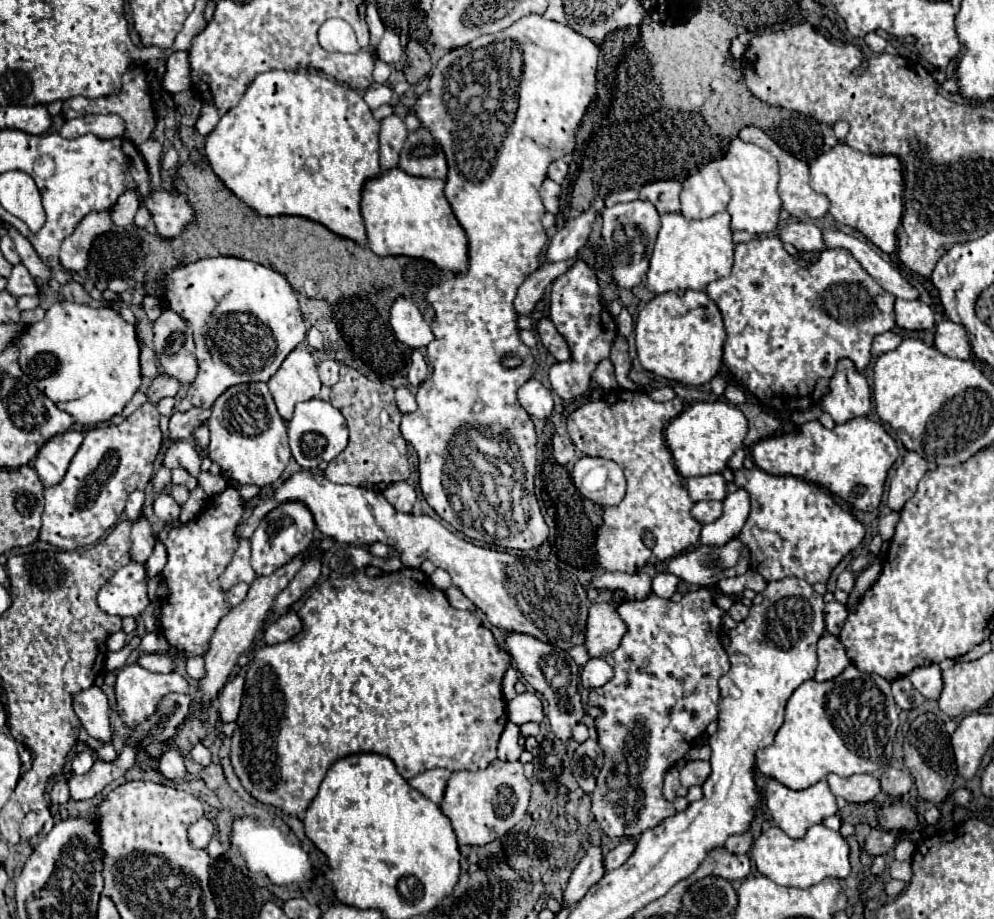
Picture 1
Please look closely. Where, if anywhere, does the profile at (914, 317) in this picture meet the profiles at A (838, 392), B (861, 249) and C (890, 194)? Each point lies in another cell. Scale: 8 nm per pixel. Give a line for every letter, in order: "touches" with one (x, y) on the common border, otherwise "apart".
A: apart
B: touches (907, 298)
C: apart

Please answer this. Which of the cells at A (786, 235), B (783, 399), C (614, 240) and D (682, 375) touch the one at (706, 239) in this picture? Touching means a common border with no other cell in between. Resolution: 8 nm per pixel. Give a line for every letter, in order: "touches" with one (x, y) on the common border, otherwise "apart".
A: apart
B: touches (729, 273)
C: touches (653, 249)
D: touches (680, 293)

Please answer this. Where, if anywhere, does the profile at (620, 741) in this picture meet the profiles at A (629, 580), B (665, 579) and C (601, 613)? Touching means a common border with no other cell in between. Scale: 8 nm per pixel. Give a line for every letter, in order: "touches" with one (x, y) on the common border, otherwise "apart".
A: touches (638, 599)
B: touches (660, 596)
C: touches (625, 633)

